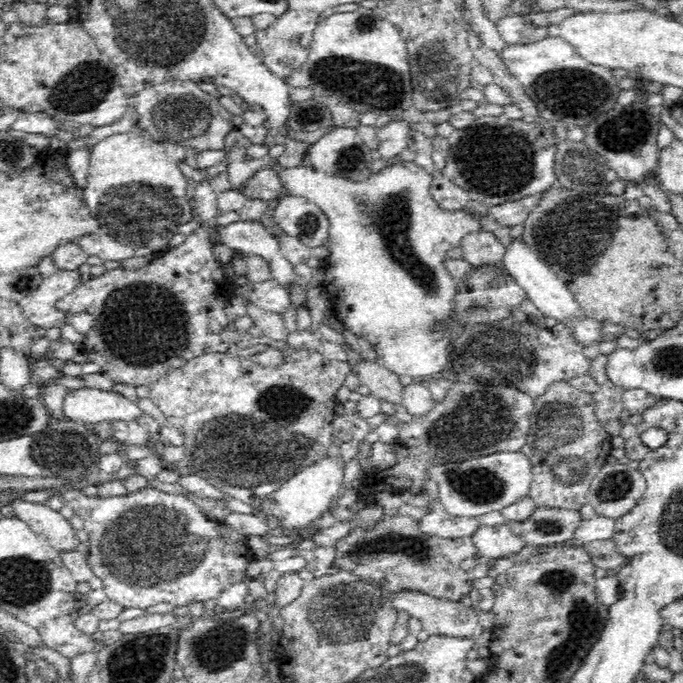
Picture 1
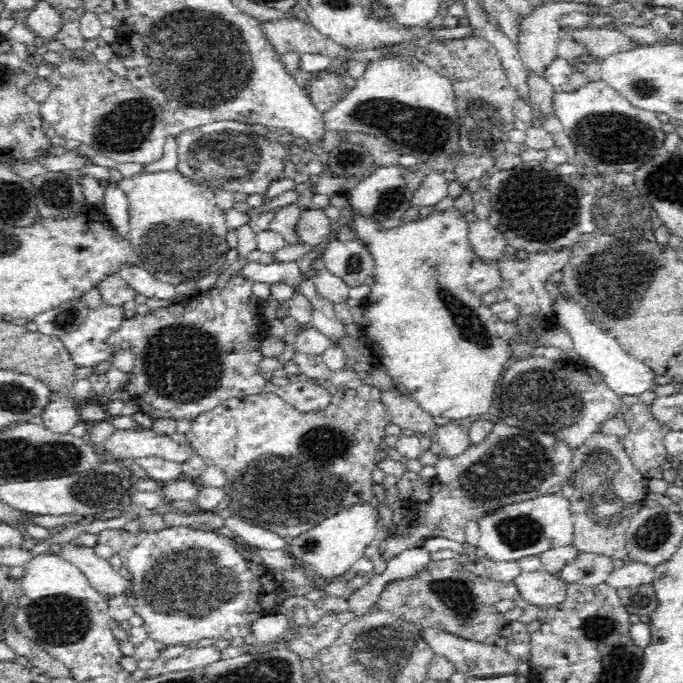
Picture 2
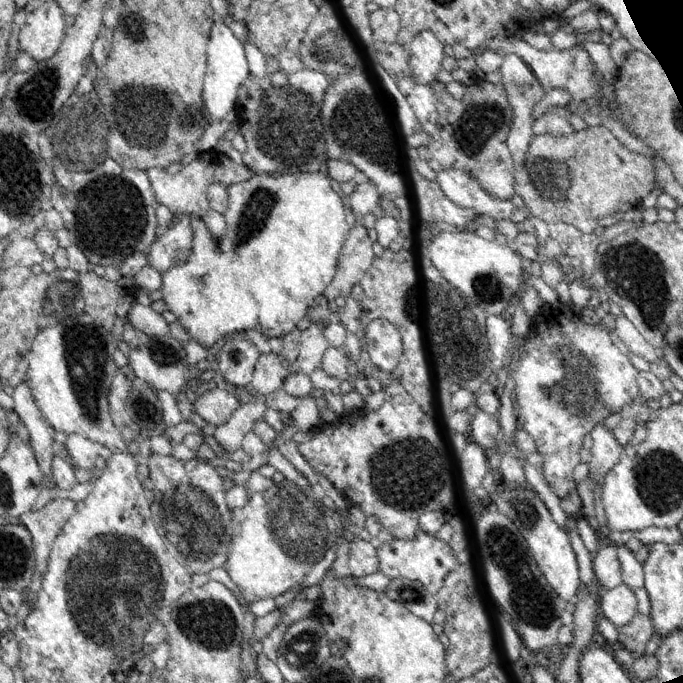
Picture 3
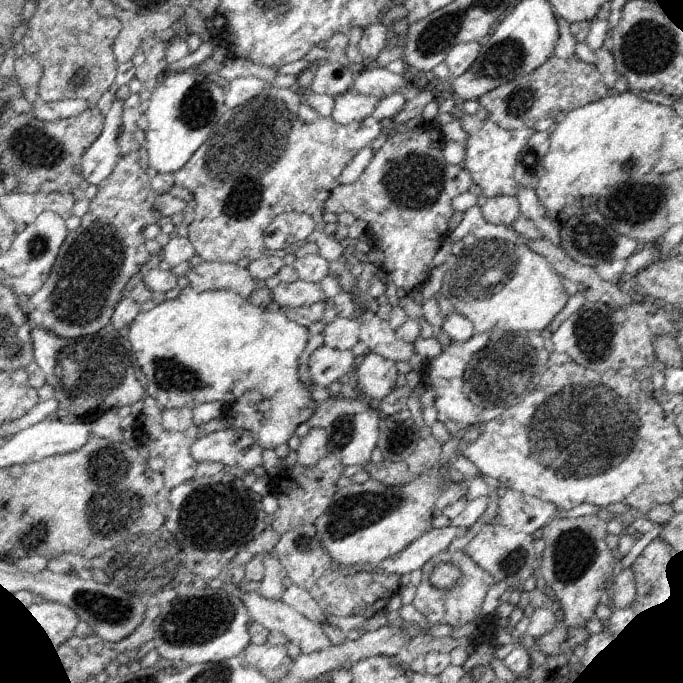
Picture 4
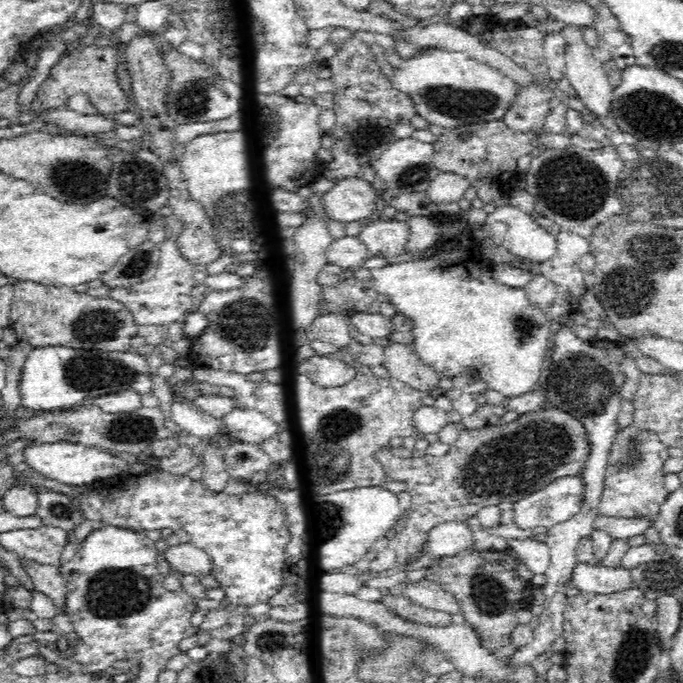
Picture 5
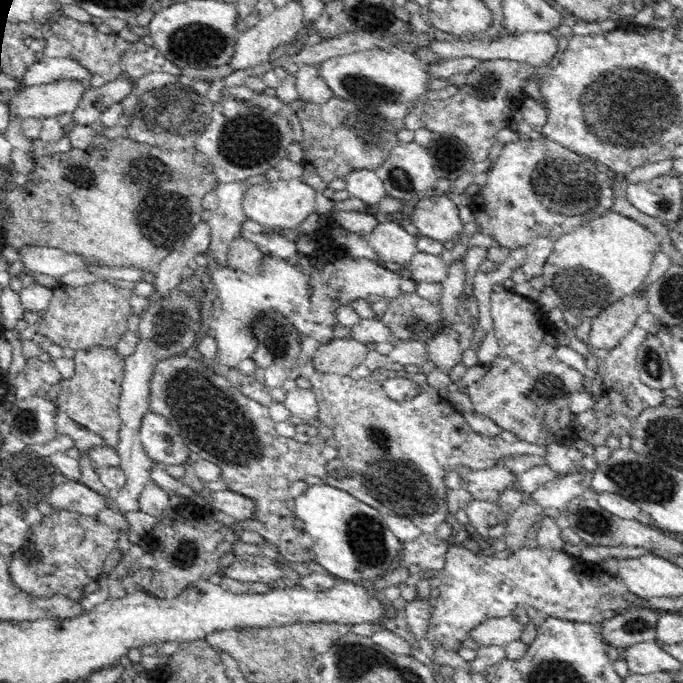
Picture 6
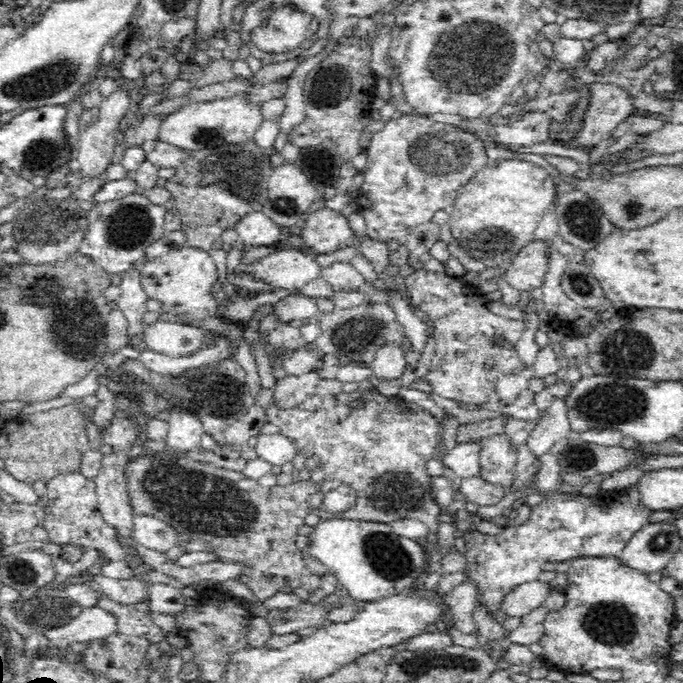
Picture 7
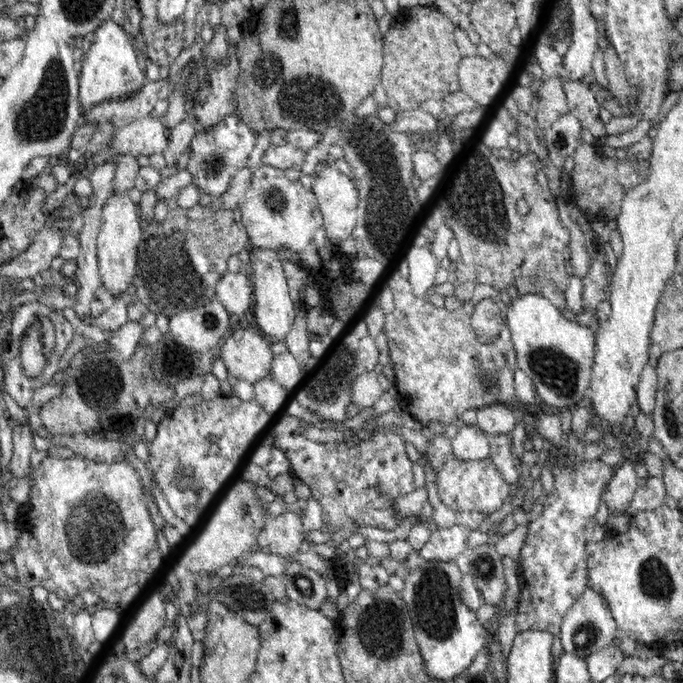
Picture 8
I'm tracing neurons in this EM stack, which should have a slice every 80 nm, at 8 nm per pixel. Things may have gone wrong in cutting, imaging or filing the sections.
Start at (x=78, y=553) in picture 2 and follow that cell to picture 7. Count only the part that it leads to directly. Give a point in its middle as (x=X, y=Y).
(x=525, y=598)

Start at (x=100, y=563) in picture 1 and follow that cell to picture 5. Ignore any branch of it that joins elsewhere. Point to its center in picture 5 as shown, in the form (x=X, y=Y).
(x=244, y=533)

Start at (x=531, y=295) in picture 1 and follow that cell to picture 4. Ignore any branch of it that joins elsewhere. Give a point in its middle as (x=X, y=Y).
(x=43, y=439)

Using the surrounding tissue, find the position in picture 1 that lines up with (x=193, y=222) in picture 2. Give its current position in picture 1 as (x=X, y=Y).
(x=151, y=183)

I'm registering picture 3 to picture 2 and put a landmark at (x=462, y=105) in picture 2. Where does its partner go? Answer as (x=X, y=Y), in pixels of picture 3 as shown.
(x=44, y=328)

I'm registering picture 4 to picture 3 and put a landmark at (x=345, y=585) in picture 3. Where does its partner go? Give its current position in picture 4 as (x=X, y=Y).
(x=532, y=214)

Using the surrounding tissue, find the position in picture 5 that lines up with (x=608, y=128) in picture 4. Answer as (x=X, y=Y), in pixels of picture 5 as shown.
(x=42, y=251)

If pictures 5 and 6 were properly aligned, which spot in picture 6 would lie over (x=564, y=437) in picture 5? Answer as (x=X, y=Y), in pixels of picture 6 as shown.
(x=173, y=375)

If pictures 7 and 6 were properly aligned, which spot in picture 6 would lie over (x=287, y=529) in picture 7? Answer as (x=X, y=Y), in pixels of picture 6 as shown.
(x=287, y=482)

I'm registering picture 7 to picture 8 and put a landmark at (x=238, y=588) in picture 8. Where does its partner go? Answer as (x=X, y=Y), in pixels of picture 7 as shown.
(x=572, y=221)

